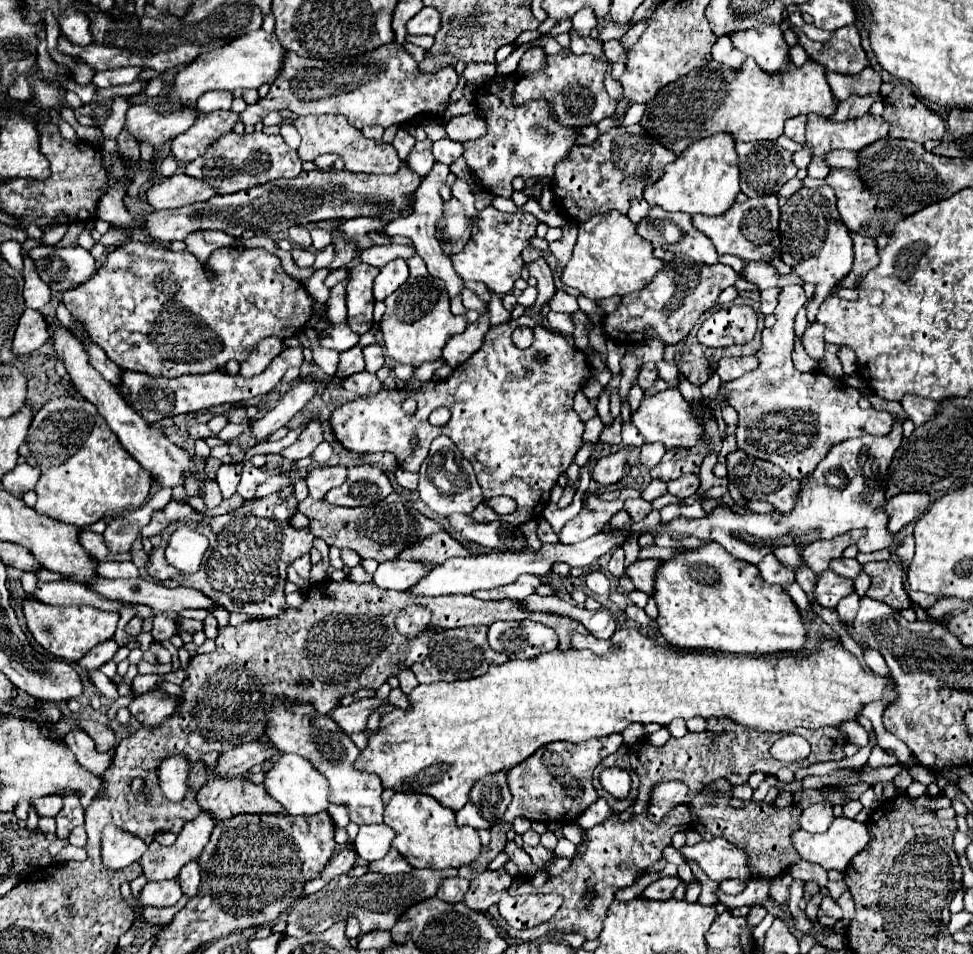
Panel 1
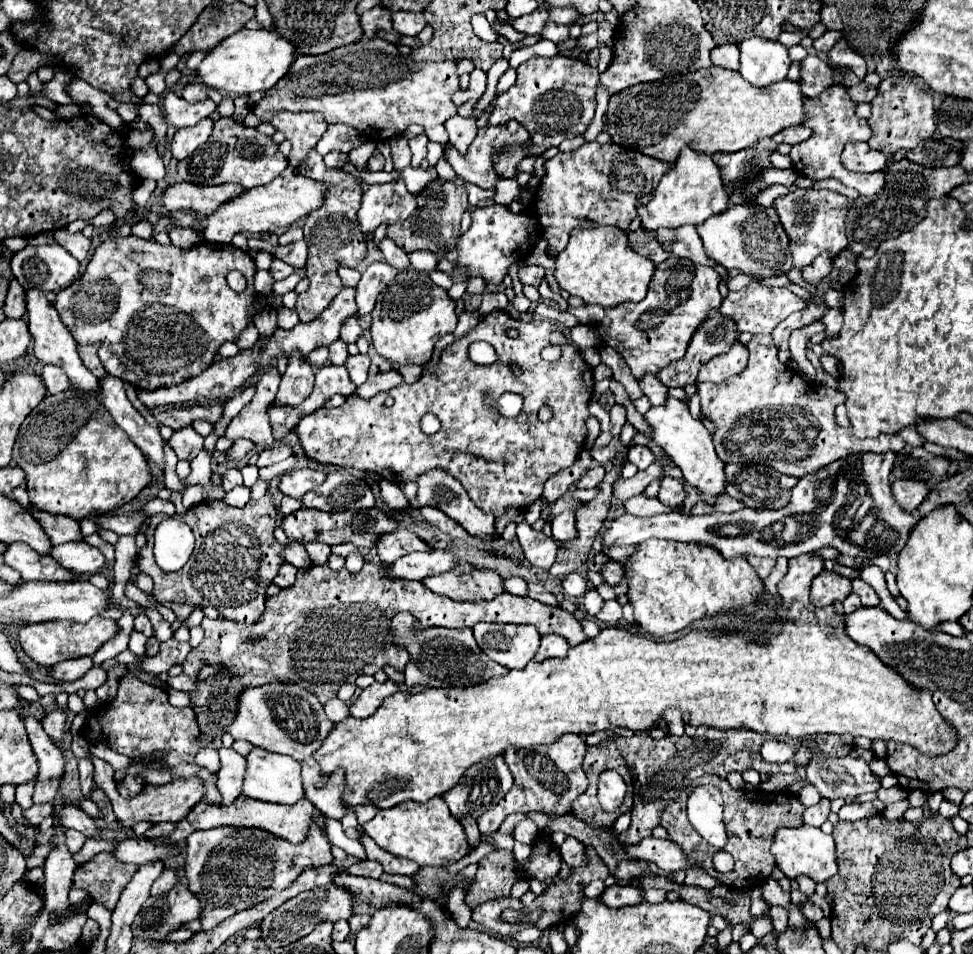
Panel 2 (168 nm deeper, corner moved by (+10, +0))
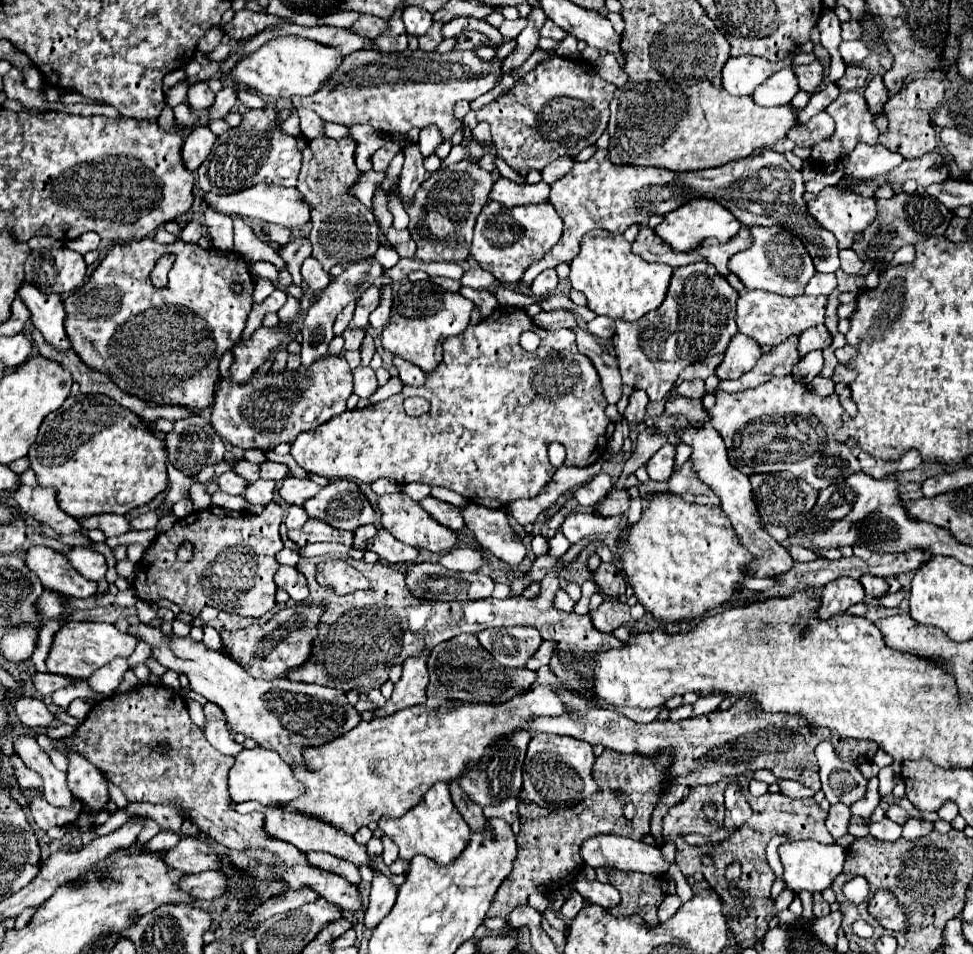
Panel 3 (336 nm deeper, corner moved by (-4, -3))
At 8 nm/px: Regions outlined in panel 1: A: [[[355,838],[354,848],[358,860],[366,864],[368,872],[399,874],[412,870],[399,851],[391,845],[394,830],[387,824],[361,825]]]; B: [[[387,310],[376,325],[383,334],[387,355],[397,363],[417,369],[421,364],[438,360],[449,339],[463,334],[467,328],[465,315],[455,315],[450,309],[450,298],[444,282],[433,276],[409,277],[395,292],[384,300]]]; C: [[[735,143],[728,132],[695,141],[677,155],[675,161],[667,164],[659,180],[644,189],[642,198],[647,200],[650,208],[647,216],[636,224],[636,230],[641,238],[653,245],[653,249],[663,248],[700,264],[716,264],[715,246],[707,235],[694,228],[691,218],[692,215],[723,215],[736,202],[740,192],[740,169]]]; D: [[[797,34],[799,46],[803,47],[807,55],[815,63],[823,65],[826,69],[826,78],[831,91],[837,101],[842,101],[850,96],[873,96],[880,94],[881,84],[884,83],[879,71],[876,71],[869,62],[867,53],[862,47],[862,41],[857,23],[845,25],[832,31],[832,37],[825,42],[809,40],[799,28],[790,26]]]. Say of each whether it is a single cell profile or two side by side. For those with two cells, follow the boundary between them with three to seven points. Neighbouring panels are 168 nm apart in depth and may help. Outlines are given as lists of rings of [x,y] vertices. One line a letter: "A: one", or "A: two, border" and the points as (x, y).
A: two, border (392, 847), (380, 858), (365, 863)
B: one
C: two, border (650, 207), (655, 204), (664, 210), (683, 211), (691, 215)
D: two, border (869, 65), (854, 74), (826, 71)

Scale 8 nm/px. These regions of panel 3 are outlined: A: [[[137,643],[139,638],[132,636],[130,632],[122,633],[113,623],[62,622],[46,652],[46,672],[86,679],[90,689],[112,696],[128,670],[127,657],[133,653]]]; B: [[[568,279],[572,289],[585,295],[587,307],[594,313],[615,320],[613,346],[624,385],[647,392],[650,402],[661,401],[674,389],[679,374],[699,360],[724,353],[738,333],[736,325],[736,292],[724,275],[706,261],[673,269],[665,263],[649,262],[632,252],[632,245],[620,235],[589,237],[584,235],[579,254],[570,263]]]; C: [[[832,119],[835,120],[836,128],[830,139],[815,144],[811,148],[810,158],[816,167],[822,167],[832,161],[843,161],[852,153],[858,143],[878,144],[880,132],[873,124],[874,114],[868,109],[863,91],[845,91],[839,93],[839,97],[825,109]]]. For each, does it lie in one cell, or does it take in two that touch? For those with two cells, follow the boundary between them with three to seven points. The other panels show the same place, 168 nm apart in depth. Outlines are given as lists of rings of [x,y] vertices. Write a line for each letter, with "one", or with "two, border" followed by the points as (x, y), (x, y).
A: two, border (126, 657), (121, 655), (115, 656), (86, 679)
B: two, border (674, 269), (665, 296), (655, 308), (637, 320), (615, 320)
C: one

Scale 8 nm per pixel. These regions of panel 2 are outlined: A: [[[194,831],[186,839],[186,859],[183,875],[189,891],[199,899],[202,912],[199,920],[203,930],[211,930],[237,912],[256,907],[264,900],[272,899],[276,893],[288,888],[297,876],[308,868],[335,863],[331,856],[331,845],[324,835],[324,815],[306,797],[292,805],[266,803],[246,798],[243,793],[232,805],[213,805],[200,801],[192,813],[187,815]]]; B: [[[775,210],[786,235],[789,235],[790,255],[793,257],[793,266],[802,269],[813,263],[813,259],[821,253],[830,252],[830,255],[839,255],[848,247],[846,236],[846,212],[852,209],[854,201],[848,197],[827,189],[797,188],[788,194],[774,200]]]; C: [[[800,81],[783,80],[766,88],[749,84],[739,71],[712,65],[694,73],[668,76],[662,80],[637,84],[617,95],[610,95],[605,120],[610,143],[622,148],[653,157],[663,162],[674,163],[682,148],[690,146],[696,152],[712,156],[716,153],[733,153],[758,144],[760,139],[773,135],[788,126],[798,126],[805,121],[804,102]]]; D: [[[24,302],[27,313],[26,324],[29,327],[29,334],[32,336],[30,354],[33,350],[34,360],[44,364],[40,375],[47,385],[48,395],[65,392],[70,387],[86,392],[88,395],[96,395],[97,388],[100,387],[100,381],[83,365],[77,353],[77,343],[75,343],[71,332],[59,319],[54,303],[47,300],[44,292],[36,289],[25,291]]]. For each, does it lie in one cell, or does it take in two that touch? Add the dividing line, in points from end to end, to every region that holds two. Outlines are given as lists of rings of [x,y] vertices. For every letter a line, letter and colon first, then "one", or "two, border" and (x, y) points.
A: two, border (194, 831), (225, 825), (256, 827), (295, 844), (307, 837), (313, 823), (323, 833)
B: one
C: one
D: two, border (44, 365), (46, 363), (56, 365), (65, 374), (70, 386)

